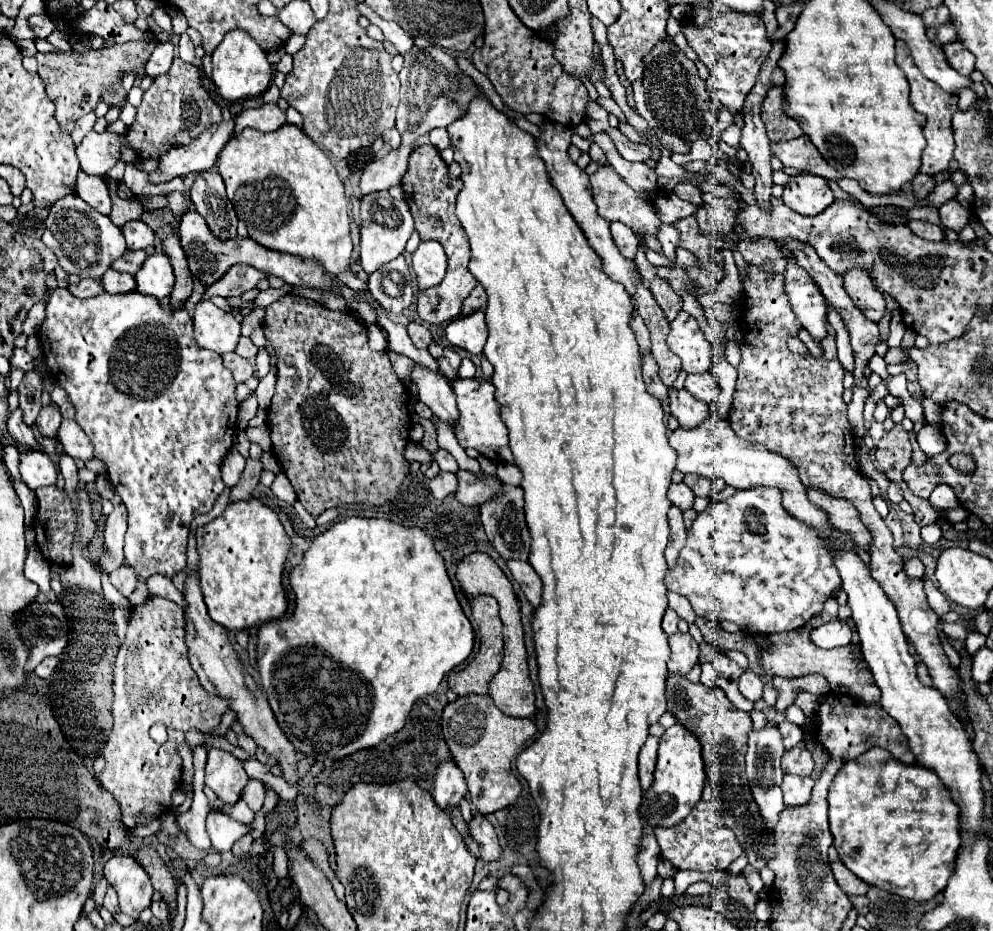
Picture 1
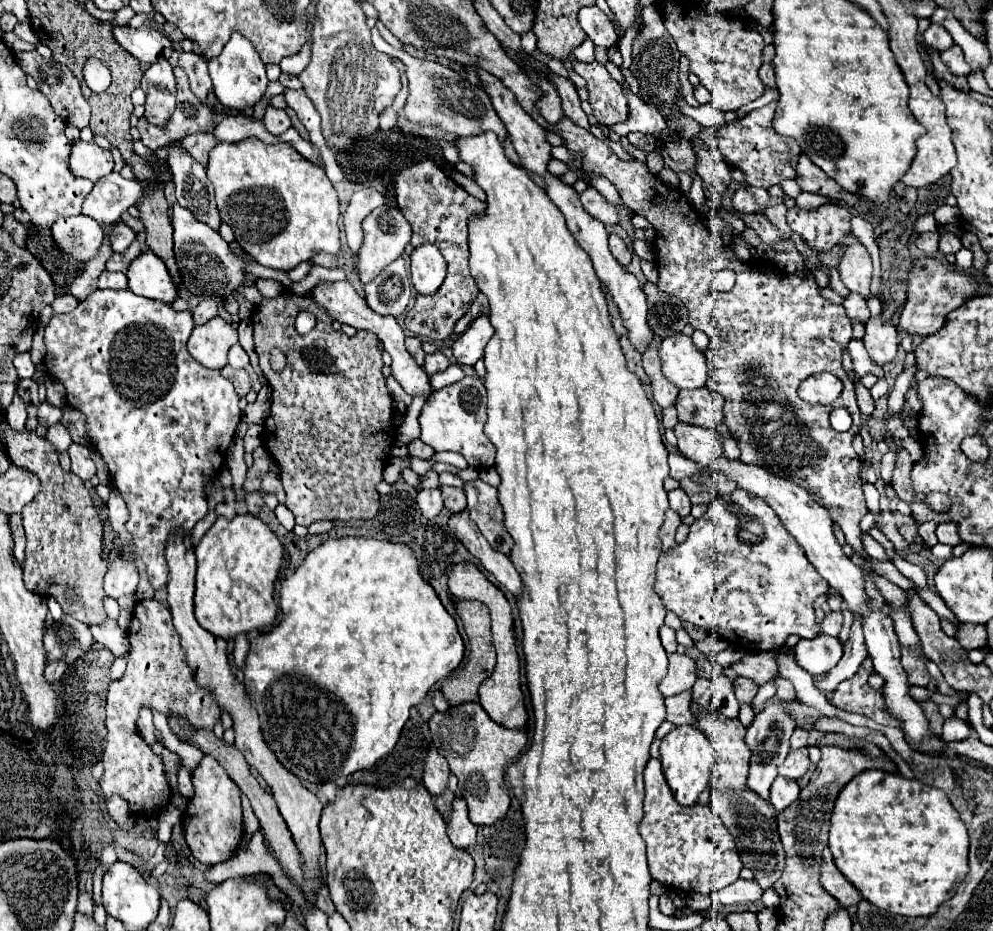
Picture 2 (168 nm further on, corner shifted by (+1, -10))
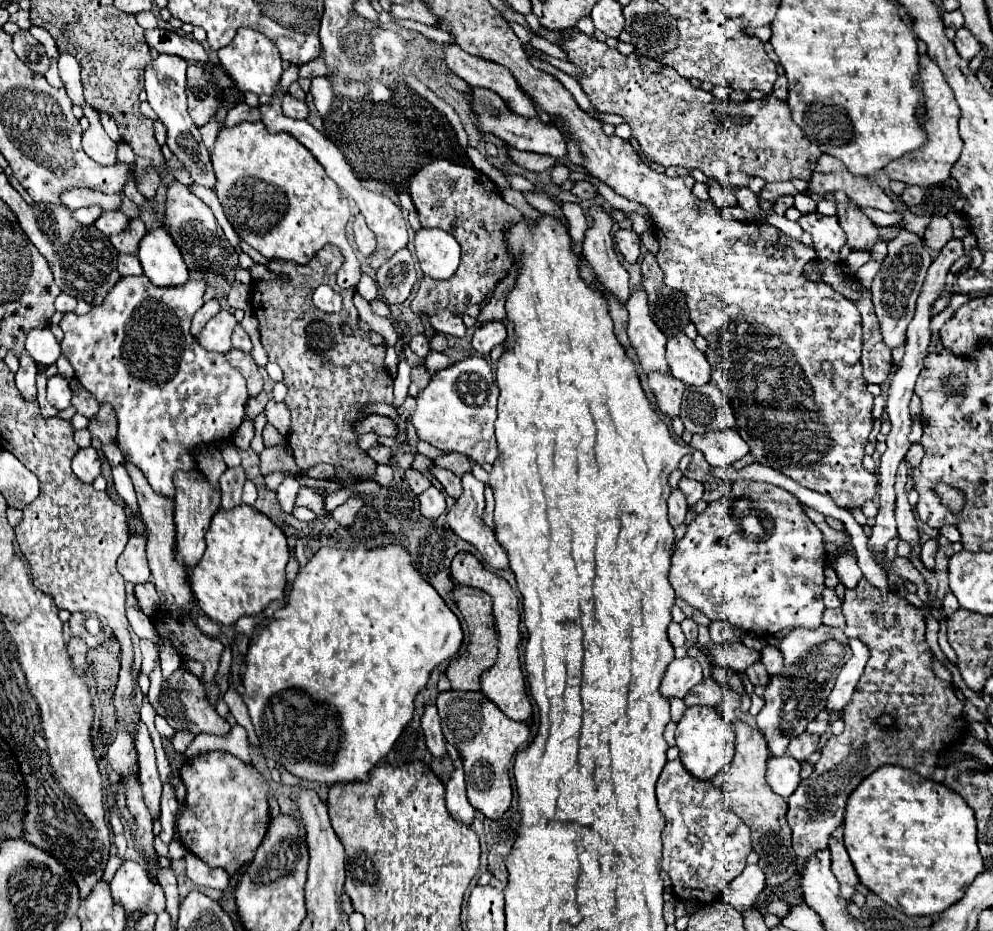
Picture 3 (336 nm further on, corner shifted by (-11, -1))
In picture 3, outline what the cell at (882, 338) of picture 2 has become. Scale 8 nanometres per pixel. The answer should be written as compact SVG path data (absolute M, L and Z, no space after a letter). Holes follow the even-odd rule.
M902 229L898 233L898 237L888 243L888 253L882 259L882 267L872 281L870 293L872 293L872 303L876 309L876 317L880 323L884 343L890 349L894 349L906 341L906 327L908 327L910 319L914 317L916 299L922 289L922 281L926 277L930 263L932 263L932 257L924 247L922 237L918 237L906 229Z

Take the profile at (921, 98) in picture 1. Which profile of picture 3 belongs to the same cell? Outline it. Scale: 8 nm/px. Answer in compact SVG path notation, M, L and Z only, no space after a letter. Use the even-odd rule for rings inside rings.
M920 57L920 69L918 69L922 93L924 93L924 109L926 109L926 121L922 121L922 129L928 135L928 141L916 149L914 153L906 153L906 157L900 157L898 161L890 161L886 165L884 173L892 181L902 181L906 185L918 185L918 187L930 187L936 183L942 183L950 177L952 165L958 161L962 151L962 139L958 135L958 119L960 109L956 105L956 99L948 87L948 83L942 77L942 71L938 65L928 57Z

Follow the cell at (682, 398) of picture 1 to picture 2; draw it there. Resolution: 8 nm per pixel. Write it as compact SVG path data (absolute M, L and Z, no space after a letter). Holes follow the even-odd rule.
M678 422L674 434L678 438L678 450L704 468L710 468L722 456L722 438L716 430Z

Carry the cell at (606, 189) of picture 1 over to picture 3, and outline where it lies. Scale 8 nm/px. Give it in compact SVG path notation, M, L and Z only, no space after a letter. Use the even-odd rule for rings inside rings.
M576 181L574 187L570 189L572 195L576 195L578 199L594 199L598 193L594 191L594 185L590 185L588 181Z

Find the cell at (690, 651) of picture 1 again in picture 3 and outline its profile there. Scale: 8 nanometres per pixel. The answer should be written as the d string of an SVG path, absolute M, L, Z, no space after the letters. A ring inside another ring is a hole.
M692 657L674 659L666 669L664 681L660 685L660 693L666 699L672 699L672 697L682 699L700 681L702 681L702 667L696 659Z

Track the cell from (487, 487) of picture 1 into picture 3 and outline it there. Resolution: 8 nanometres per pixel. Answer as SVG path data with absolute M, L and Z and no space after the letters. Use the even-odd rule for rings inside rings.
M432 465L430 469L432 469L432 475L434 475L434 477L440 481L442 489L446 491L446 495L448 495L448 497L456 499L456 497L462 493L460 477L456 477L452 471L448 471L448 469L442 469L442 467L436 467L436 465Z

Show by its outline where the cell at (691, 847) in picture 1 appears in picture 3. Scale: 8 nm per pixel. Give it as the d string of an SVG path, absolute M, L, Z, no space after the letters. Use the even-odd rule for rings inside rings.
M678 759L664 765L656 783L656 797L666 817L666 827L662 831L662 869L672 879L674 895L680 901L716 901L722 889L746 867L746 857L752 851L750 829L732 809L726 809L720 787L714 787L712 781L696 781Z

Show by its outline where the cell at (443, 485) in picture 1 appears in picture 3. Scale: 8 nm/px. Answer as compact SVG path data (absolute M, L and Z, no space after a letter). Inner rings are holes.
M428 487L424 493L420 493L418 501L420 501L420 513L426 519L438 519L446 511L446 495L436 487Z

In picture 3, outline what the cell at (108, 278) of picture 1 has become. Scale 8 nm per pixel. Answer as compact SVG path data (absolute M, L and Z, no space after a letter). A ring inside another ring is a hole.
M118 255L118 271L122 273L122 277L142 275L142 265L136 255Z

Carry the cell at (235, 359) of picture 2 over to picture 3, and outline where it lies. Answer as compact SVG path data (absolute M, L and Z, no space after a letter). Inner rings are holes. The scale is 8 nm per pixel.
M240 325L234 327L234 333L232 333L232 347L240 349L240 351L250 351L250 349L252 349L250 337L248 337L248 333L246 333Z

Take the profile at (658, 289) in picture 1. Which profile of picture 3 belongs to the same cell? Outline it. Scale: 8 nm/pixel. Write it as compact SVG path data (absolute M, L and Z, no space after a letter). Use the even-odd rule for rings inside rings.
M646 253L642 259L642 289L648 295L650 313L654 323L664 329L666 337L672 337L684 329L688 319L688 309L684 305L684 295L668 289L662 281L662 269L656 263L652 253Z

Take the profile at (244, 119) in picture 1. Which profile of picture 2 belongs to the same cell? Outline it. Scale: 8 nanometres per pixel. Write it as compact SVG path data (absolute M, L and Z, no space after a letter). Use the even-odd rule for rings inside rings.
M272 106L266 108L266 114L264 114L262 122L264 122L266 130L270 134L274 134L274 136L278 136L278 134L282 134L282 132L286 132L290 128L288 114L284 110L278 110L278 108L272 108Z

